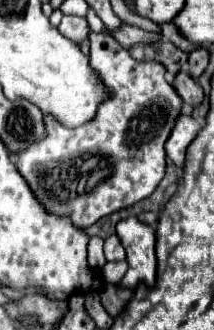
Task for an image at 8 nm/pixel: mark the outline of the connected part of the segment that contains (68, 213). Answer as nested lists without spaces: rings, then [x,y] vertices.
[[[89,33],[91,53],[89,65],[99,75],[101,83],[109,91],[109,99],[101,101],[97,115],[77,129],[63,127],[53,115],[45,115],[47,135],[35,141],[25,151],[17,153],[17,171],[27,181],[35,199],[57,217],[67,217],[77,229],[87,229],[101,217],[111,215],[119,209],[131,207],[133,203],[147,199],[165,175],[165,139],[173,129],[177,115],[181,113],[181,97],[173,85],[167,83],[167,71],[157,61],[137,61],[125,51],[111,35]]]

